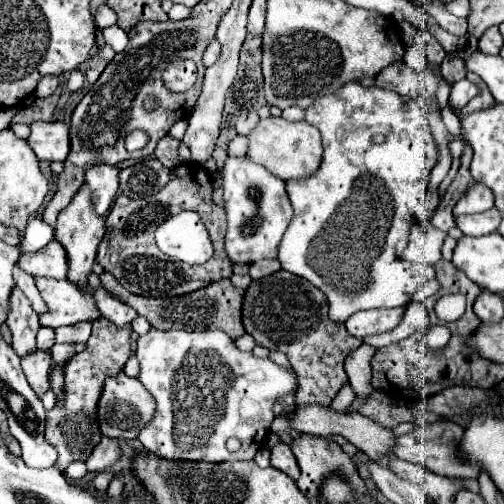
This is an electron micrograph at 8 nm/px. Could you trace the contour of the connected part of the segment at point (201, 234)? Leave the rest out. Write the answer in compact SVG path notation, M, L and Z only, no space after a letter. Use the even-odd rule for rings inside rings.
M180 211L178 215L166 219L156 229L156 243L168 257L190 265L206 263L212 255L208 229L200 215L190 211Z

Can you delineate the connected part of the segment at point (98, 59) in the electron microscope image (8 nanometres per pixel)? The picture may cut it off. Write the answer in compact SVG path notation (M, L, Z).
M102 47L94 57L90 57L88 59L88 63L86 63L86 79L90 81L90 83L94 83L100 75L102 75L102 71L104 71L104 67L110 63L110 59L112 59L112 49L110 47Z

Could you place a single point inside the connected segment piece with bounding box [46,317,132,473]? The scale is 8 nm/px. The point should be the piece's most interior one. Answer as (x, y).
(71, 430)

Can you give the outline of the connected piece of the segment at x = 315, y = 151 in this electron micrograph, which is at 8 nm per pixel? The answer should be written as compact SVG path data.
M268 117L268 119L260 119L258 125L246 135L248 139L248 157L266 167L272 175L280 177L280 179L294 179L294 177L304 177L304 175L312 175L312 171L316 171L316 167L320 165L320 155L322 155L322 139L320 139L320 131L316 131L316 127L308 125L306 121L298 121L298 123L290 123L282 117Z

